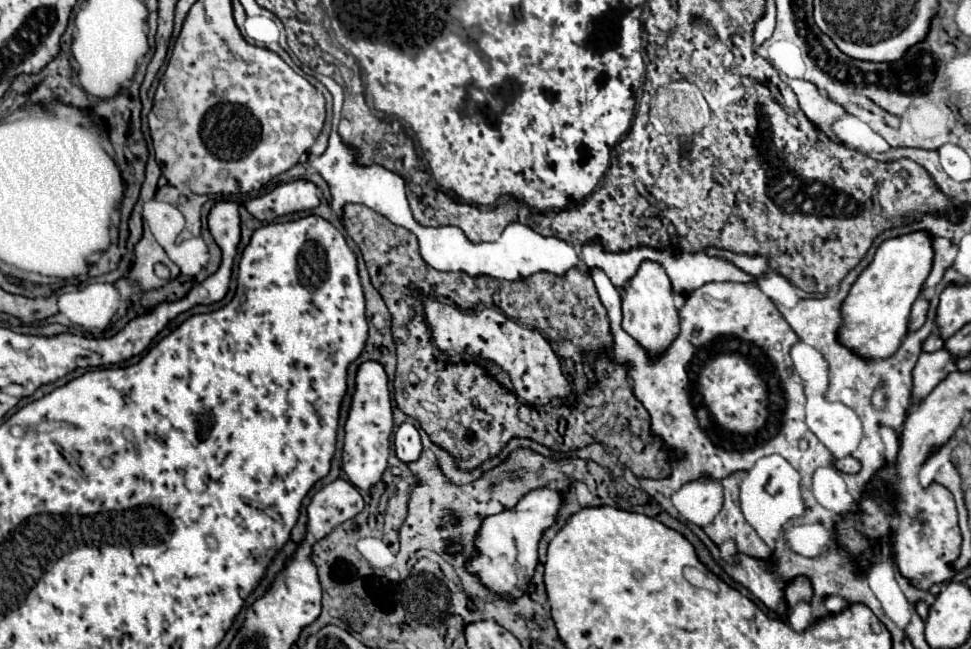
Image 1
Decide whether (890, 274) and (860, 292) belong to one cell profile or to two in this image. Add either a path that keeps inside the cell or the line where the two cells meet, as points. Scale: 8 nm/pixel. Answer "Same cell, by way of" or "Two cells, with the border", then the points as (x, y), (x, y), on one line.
Same cell, by way of (882, 295)

